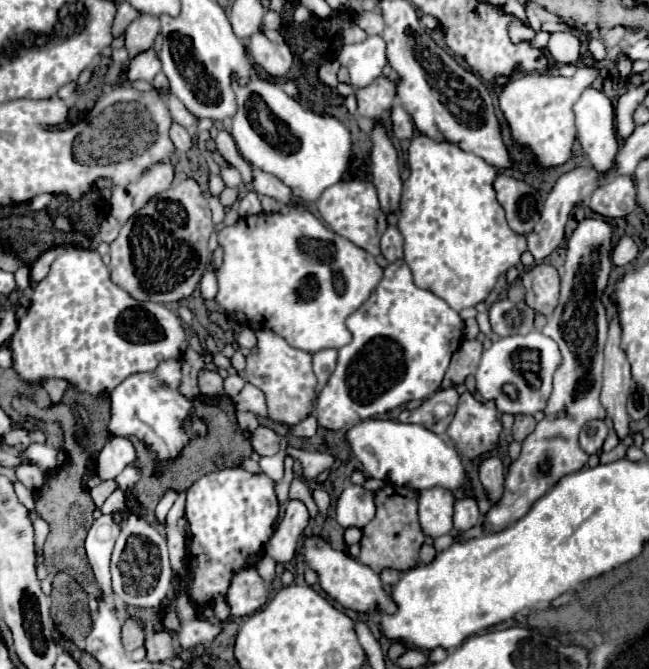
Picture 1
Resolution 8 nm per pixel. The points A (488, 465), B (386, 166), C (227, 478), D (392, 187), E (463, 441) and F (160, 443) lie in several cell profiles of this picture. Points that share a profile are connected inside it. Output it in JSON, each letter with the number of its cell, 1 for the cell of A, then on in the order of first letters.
{"A":1,"B":2,"C":3,"D":2,"E":4,"F":5}

